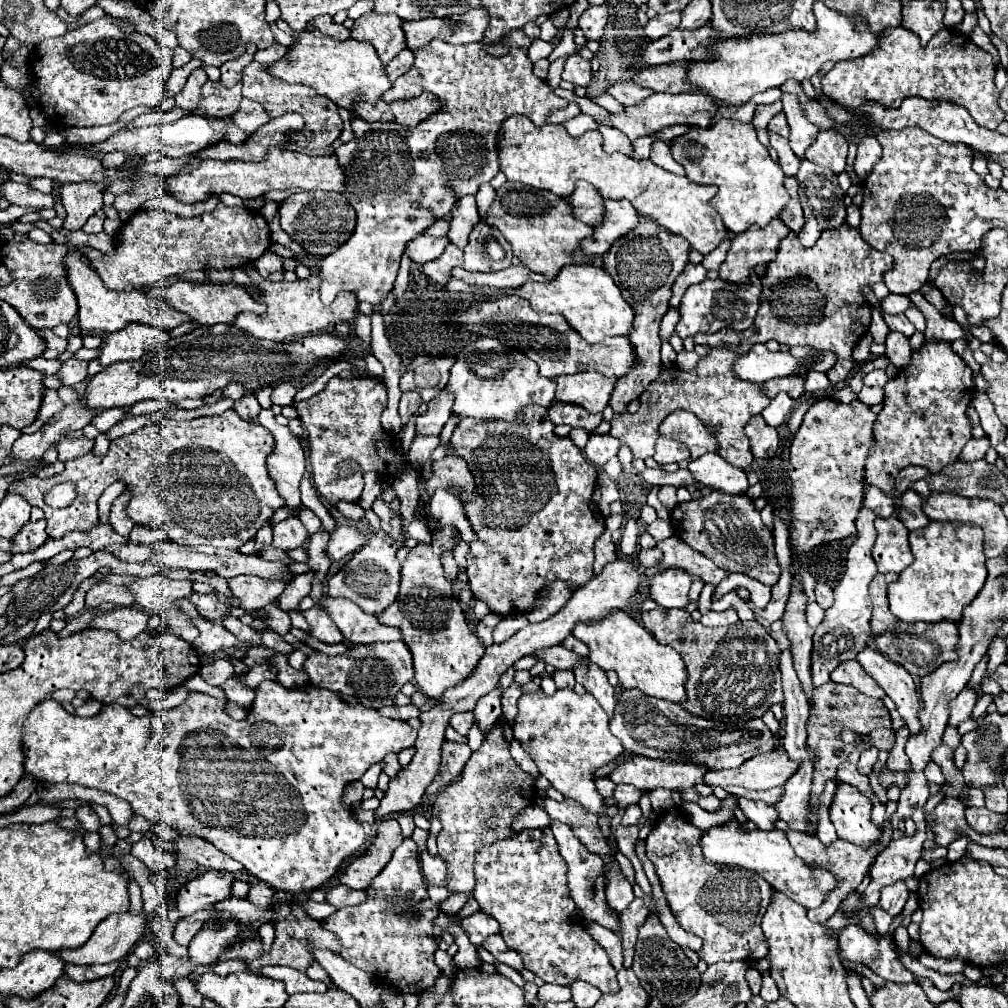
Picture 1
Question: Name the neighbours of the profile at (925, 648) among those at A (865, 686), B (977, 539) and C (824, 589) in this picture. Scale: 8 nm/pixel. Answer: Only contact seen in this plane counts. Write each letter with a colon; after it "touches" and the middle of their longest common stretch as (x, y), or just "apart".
A: apart
B: touches (944, 619)
C: apart

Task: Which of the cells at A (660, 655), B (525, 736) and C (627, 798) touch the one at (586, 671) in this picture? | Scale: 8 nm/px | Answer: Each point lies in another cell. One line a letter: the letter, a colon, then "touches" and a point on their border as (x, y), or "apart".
A: touches (599, 666)
B: touches (599, 704)
C: apart

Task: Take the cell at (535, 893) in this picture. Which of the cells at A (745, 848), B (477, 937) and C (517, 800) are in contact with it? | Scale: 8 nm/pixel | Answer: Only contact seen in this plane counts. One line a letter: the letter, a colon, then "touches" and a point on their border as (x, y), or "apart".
A: apart
B: touches (493, 918)
C: touches (481, 848)

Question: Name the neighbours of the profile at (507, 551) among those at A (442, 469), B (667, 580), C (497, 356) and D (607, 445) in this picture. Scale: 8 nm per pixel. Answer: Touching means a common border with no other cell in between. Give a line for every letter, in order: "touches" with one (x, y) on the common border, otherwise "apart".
A: touches (469, 470)
B: apart
C: touches (503, 419)
D: touches (589, 461)

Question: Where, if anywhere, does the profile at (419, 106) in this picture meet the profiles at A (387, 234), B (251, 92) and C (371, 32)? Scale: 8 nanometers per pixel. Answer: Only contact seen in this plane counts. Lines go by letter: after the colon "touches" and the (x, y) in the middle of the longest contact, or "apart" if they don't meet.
A: touches (398, 100)
B: touches (302, 84)
C: touches (371, 46)

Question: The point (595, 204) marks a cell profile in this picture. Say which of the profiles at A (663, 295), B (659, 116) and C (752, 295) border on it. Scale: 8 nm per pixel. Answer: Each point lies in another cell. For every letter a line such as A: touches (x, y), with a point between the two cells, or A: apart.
A: apart
B: apart
C: apart

